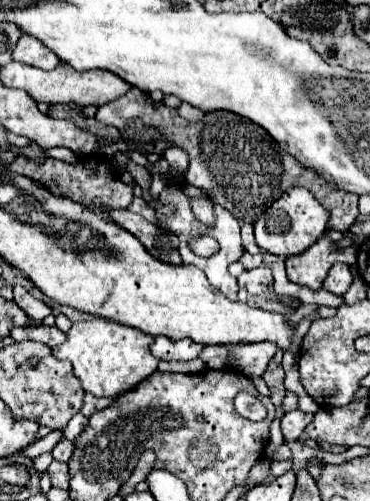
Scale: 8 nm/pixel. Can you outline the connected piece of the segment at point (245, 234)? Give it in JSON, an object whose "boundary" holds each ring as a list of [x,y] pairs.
{"boundary":[[[244,223],[242,225],[242,245],[244,245],[244,249],[248,251],[248,253],[258,253],[260,251],[260,247],[256,245],[256,241],[254,241],[254,227],[252,227],[252,223]]]}

